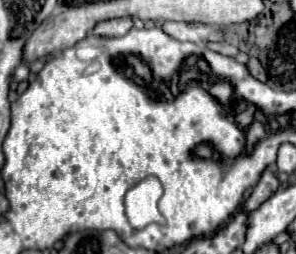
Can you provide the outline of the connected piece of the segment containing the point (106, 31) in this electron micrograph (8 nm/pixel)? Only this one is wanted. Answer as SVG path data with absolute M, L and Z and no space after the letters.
M121 17L121 19L99 23L93 29L93 35L99 35L99 37L123 37L125 33L129 33L131 27L133 27L133 21L129 17Z

